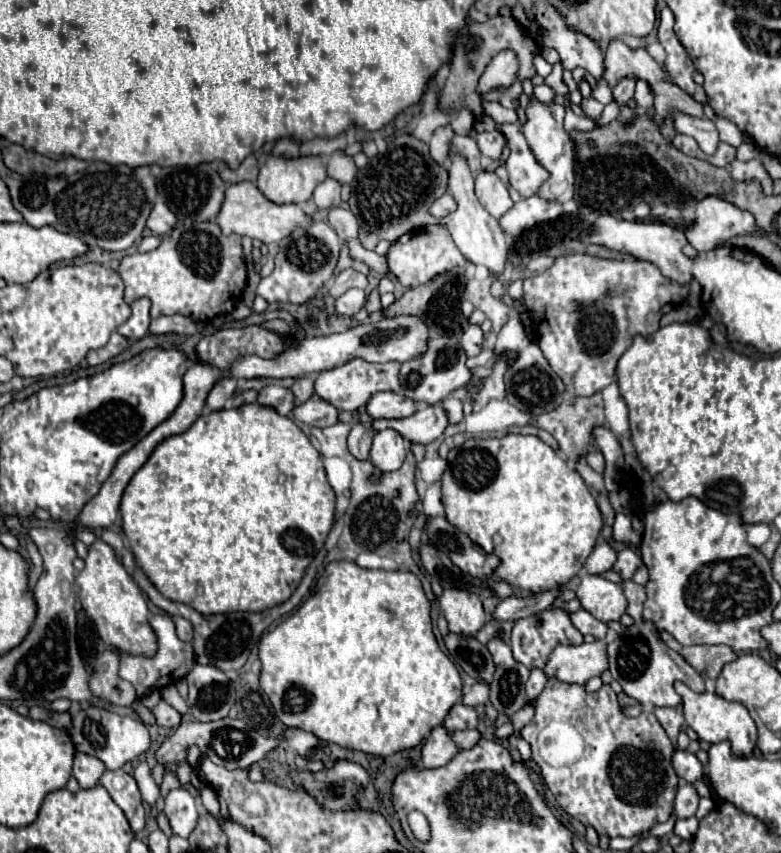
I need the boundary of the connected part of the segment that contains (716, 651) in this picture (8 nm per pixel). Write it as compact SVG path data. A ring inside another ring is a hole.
M661 632L661 640L671 650L679 652L703 678L709 678L709 680L715 680L719 676L719 672L723 670L723 666L737 658L737 654L725 644L719 644L719 646L705 646L705 644L683 646L667 632Z

